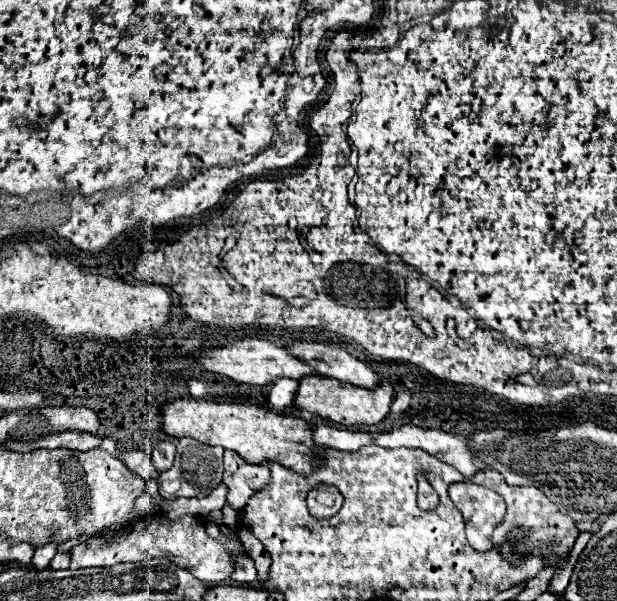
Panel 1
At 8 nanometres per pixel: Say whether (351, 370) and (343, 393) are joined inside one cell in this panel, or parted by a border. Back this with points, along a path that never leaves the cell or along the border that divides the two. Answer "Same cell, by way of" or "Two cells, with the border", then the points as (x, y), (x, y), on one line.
Two cells, with the border (317, 373), (353, 384), (355, 387), (366, 388), (366, 390), (378, 389), (385, 381)

